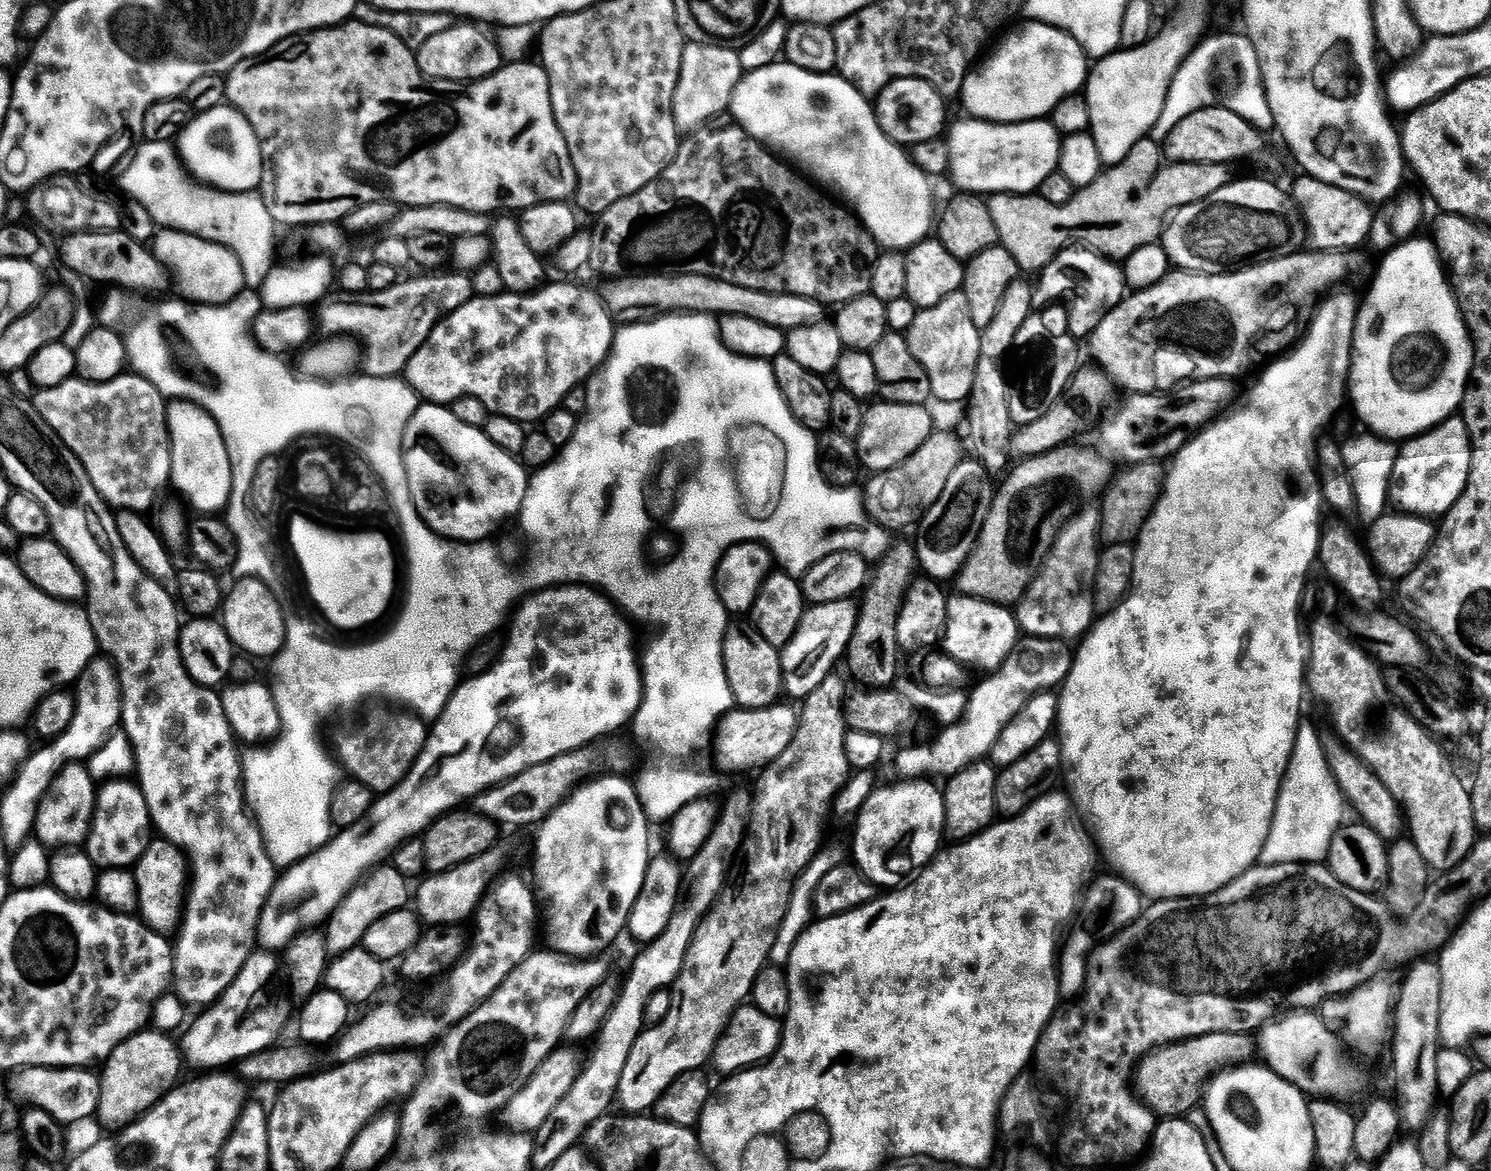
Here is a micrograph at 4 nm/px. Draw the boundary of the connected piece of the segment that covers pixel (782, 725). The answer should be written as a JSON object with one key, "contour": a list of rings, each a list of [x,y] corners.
{"contour":[[[782,704],[772,705],[762,711],[752,711],[747,714],[745,709],[733,709],[725,722],[721,725],[717,735],[714,751],[715,771],[724,774],[738,774],[771,767],[772,762],[787,755],[792,747],[793,738],[799,724],[795,709],[790,709]]]}

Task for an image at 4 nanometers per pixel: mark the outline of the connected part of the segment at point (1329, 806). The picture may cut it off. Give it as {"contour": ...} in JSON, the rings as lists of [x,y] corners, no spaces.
{"contour":[[[1301,719],[1290,762],[1280,783],[1273,816],[1273,831],[1286,832],[1292,836],[1288,840],[1286,852],[1279,854],[1279,860],[1321,863],[1327,857],[1333,838],[1341,831],[1344,808],[1346,810],[1346,800],[1327,764],[1319,731],[1316,732],[1308,719]]]}

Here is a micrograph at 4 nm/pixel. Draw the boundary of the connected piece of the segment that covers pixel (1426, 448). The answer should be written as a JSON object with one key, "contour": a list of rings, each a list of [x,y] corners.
{"contour":[[[1449,418],[1435,431],[1417,437],[1405,448],[1408,449],[1390,468],[1388,498],[1391,507],[1401,508],[1404,511],[1401,513],[1408,516],[1443,518],[1458,498],[1462,498],[1472,469],[1472,443],[1463,419]]]}

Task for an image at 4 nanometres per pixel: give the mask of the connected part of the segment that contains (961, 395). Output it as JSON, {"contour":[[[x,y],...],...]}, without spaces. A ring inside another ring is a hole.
{"contour":[[[967,311],[935,313],[933,320],[916,324],[912,333],[907,333],[908,348],[915,367],[924,371],[928,388],[944,404],[963,405],[971,394],[975,382],[975,368],[978,366],[981,329],[974,326]]]}

